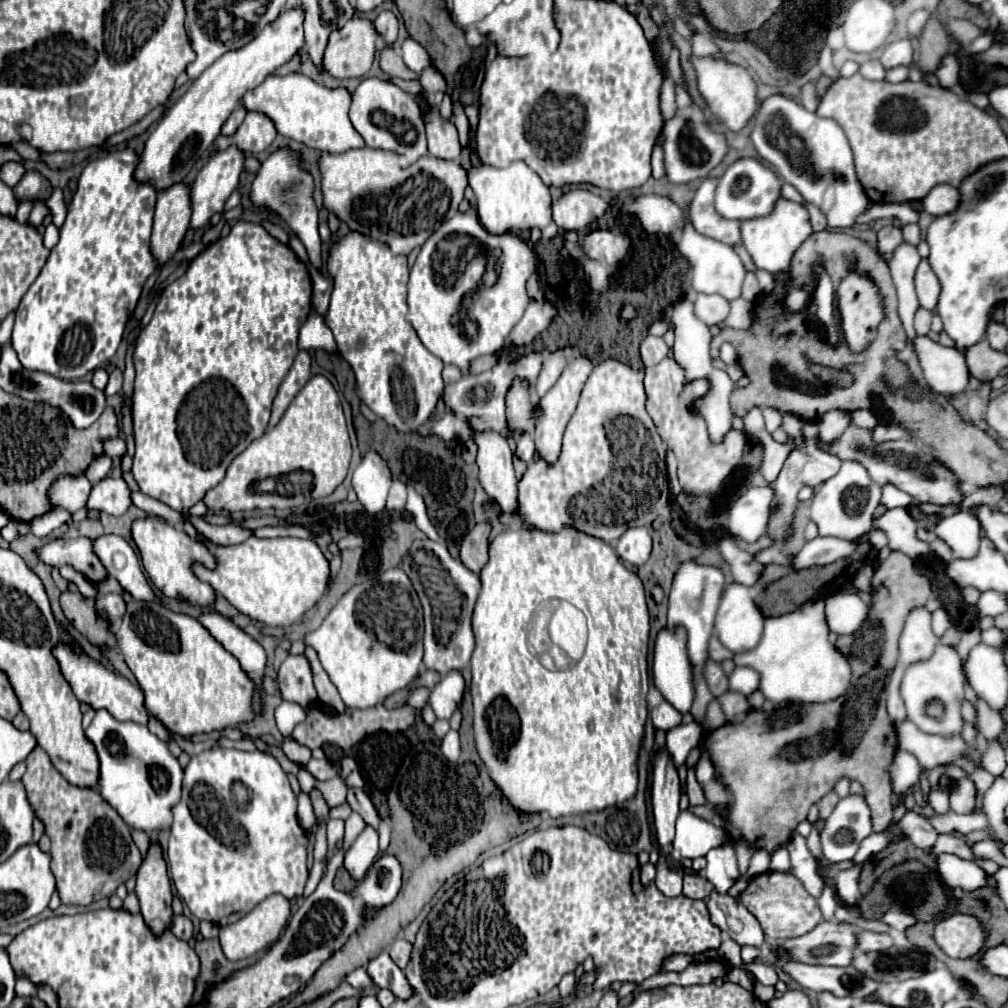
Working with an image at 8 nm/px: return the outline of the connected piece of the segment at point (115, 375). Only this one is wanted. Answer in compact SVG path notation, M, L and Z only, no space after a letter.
M113 369L111 375L109 375L109 383L105 387L105 395L115 395L121 391L121 385L123 385L123 373L119 369Z

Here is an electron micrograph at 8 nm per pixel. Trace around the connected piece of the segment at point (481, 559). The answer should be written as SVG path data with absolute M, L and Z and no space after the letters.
M483 521L477 523L463 539L461 543L461 561L471 571L481 571L487 563L487 549L489 549L489 535L491 535L491 523Z

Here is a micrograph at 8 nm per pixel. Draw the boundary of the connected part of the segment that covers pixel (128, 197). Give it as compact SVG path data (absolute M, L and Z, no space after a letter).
M121 149L89 161L83 169L77 193L73 195L67 209L67 219L61 227L61 239L51 249L43 271L33 281L15 311L13 349L27 371L43 371L75 381L101 367L115 355L143 285L149 275L157 271L157 263L149 249L157 193L149 183L137 183L133 179L137 159L139 155L133 149Z

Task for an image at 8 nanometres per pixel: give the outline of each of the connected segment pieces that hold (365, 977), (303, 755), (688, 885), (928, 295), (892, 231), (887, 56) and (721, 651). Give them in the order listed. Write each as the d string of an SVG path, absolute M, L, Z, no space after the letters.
M359 967L359 969L355 969L353 973L349 973L349 975L347 975L347 981L349 981L353 987L357 987L357 989L373 989L373 987L375 987L375 983L373 983L373 979L369 977L369 973L367 973L365 967Z
M287 737L283 741L283 753L295 761L295 763L301 763L301 765L307 765L307 761L311 759L311 751L307 747L301 747L301 743L297 743L293 737Z
M685 873L683 895L689 899L707 899L711 893L711 883L699 873Z
M921 259L917 275L915 275L915 287L917 287L917 297L919 297L919 305L923 309L933 311L937 307L939 301L939 293L941 293L941 285L937 275L933 273L931 265L927 259Z
M883 227L877 233L877 253L883 257L883 261L891 261L893 251L903 243L903 235L899 227Z
M899 39L889 43L881 55L881 63L885 69L909 65L911 61L913 61L913 45L909 39Z
M713 635L713 637L709 639L709 657L711 657L713 661L723 661L723 659L731 659L733 653L731 653L729 649L725 649L725 647L721 645L721 641Z

